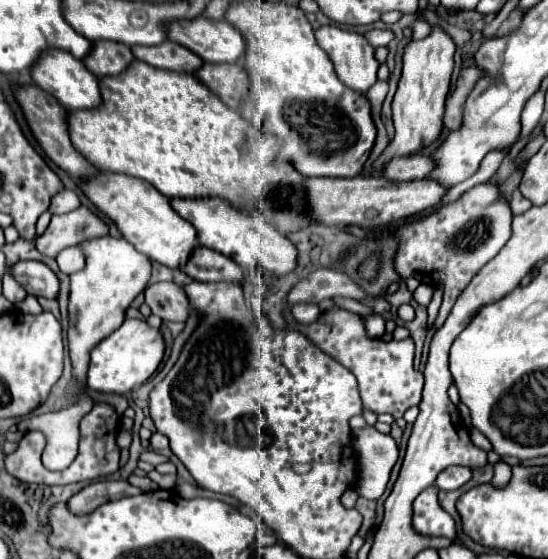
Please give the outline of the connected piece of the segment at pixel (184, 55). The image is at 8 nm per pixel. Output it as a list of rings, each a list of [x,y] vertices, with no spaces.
[[[176,42],[158,44],[152,48],[132,48],[132,52],[136,52],[136,60],[142,60],[154,68],[172,70],[172,72],[194,74],[200,68],[200,64],[204,64],[194,52],[190,52],[188,48]]]

